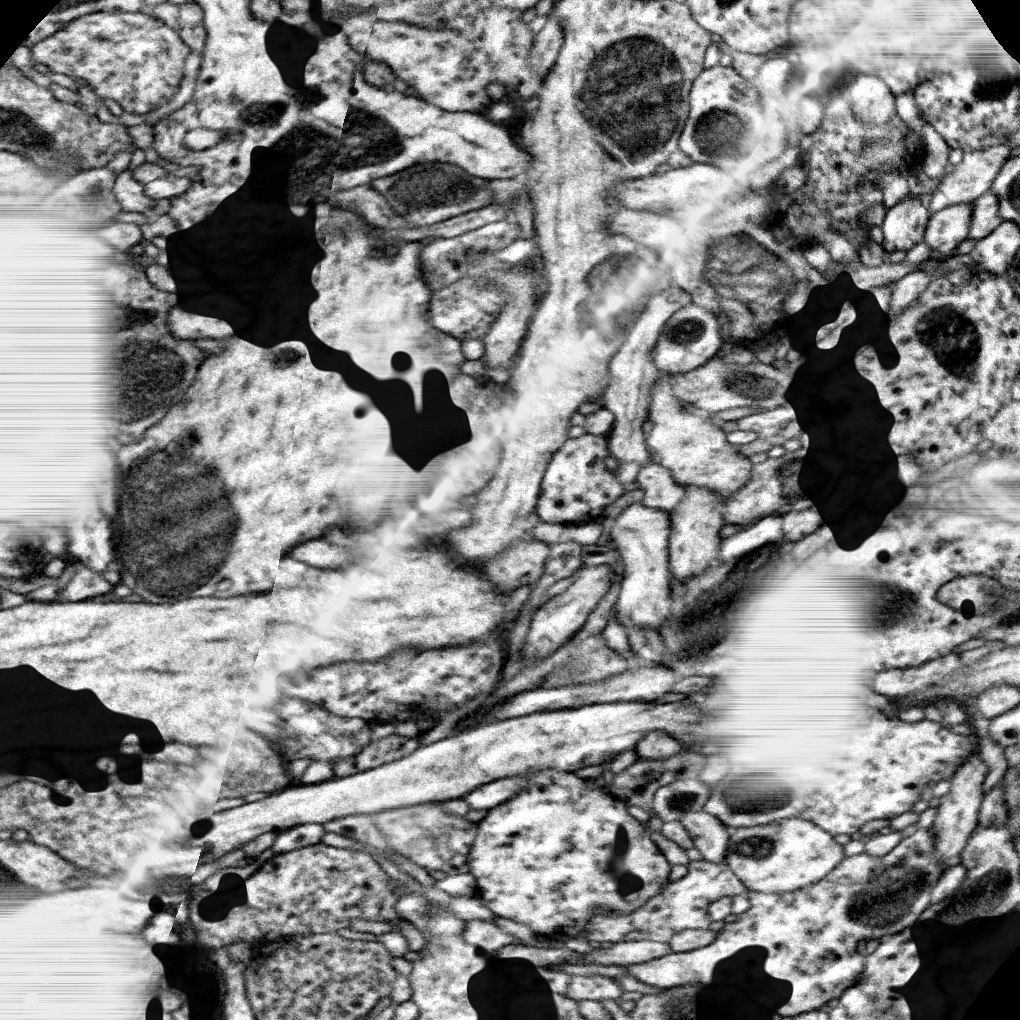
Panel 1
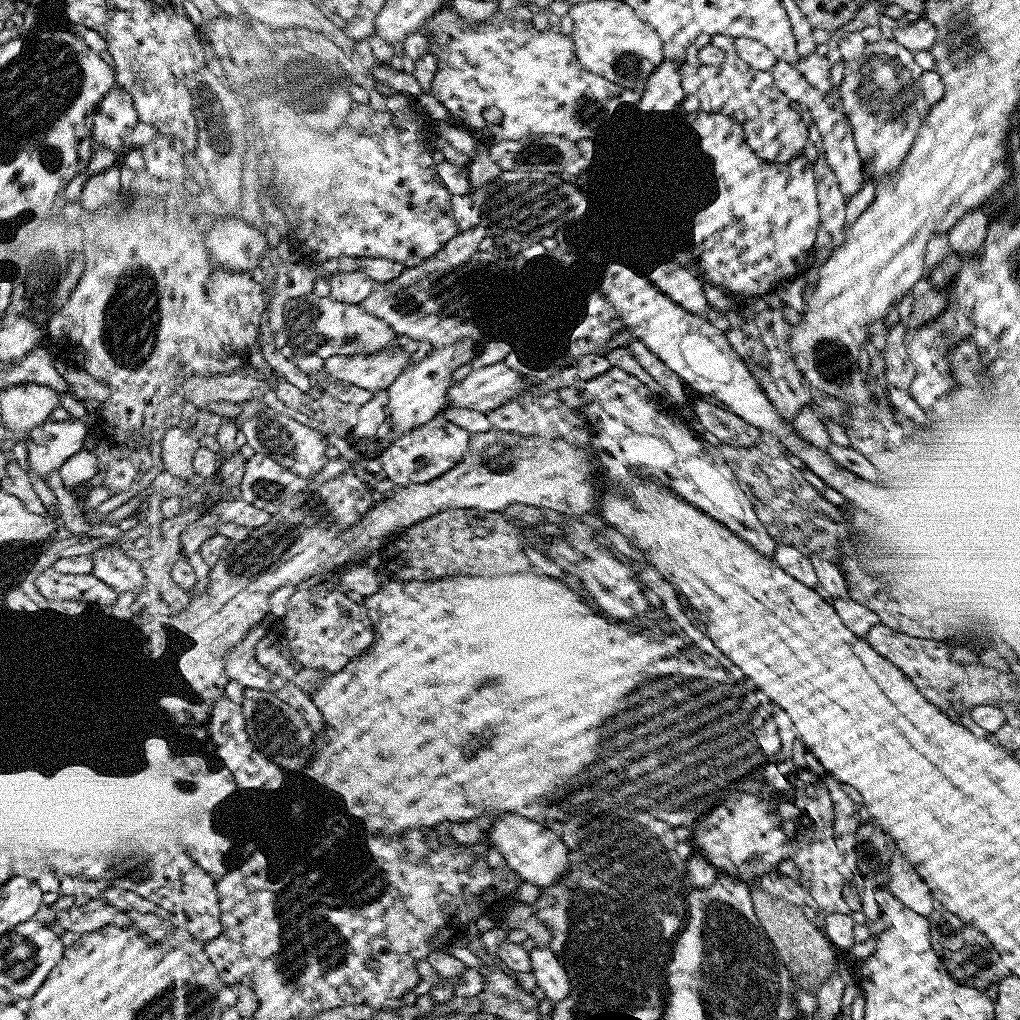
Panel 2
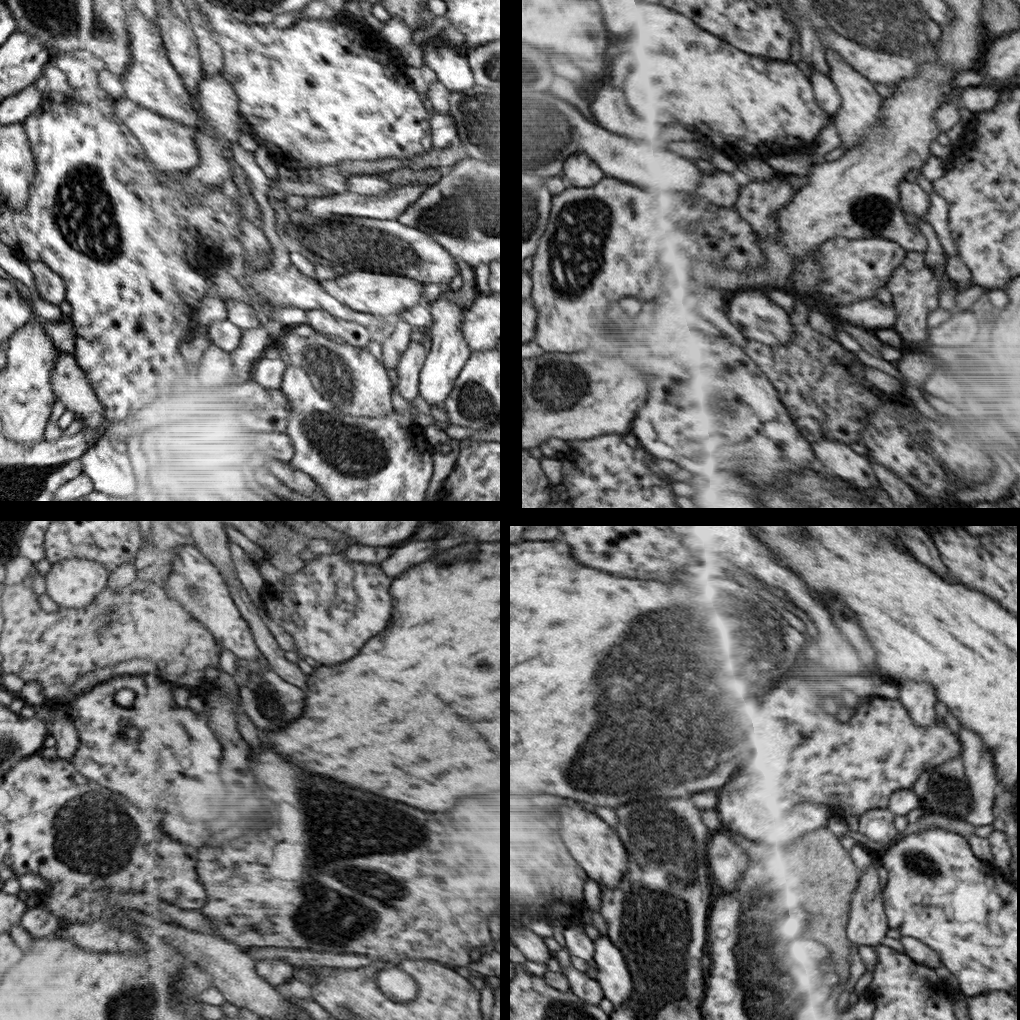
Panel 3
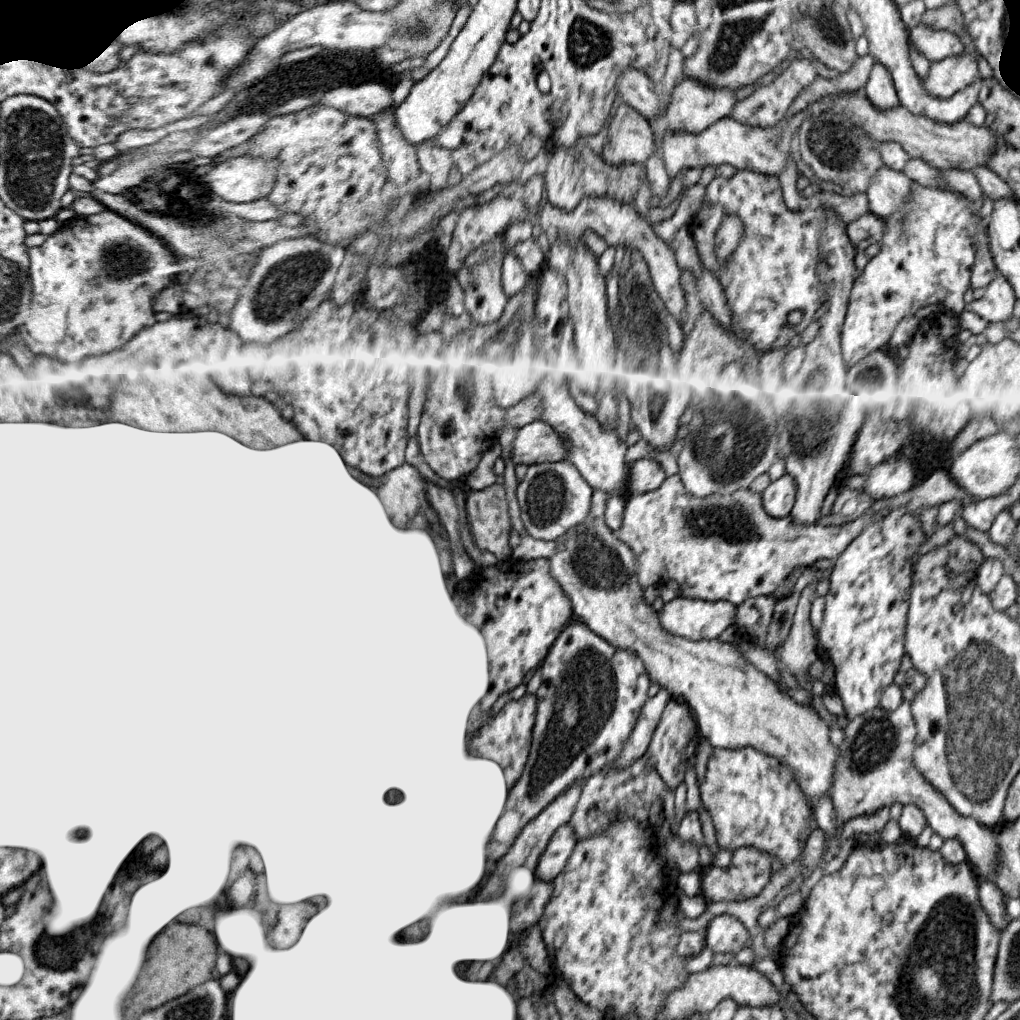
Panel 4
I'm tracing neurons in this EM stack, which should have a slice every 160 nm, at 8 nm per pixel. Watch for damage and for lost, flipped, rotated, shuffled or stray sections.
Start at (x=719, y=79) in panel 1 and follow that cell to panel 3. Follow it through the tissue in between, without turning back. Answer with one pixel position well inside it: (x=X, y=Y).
(x=74, y=583)

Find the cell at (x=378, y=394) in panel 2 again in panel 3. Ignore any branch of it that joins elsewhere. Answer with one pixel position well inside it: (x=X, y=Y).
(x=409, y=371)

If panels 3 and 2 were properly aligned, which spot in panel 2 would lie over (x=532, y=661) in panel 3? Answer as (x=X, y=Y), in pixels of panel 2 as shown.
(x=512, y=689)

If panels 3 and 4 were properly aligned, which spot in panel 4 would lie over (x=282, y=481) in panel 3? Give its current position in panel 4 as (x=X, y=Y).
(x=421, y=308)

